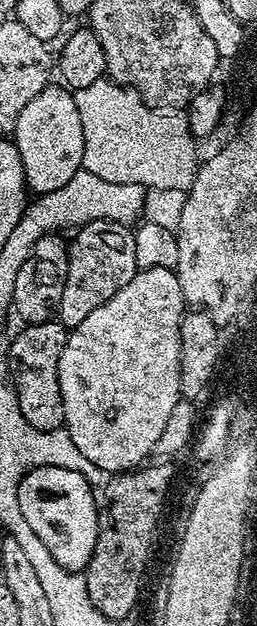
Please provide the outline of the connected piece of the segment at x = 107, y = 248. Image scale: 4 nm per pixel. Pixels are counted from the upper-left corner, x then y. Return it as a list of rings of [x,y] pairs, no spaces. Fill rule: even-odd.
[[[95,220],[80,227],[74,234],[77,235],[73,242],[71,238],[68,243],[67,284],[56,312],[56,317],[66,328],[87,320],[87,316],[91,316],[95,308],[107,304],[107,300],[111,300],[119,288],[127,288],[138,271],[135,264],[135,236],[129,226],[111,220]]]

